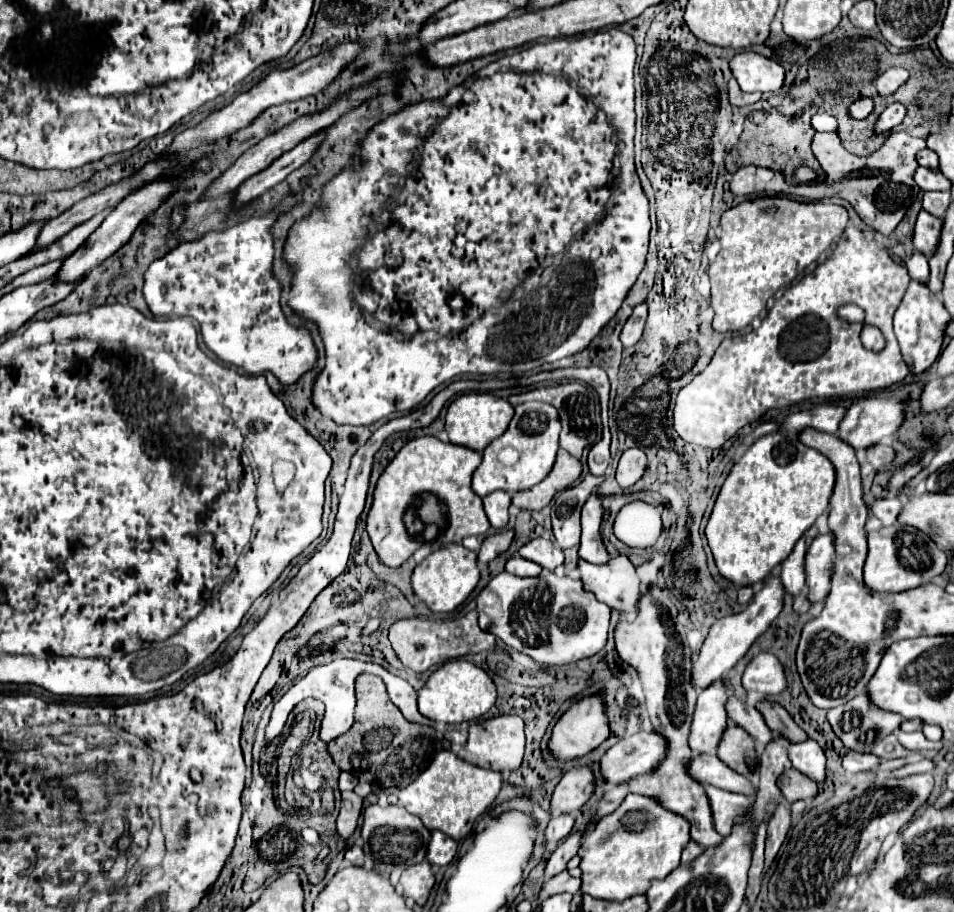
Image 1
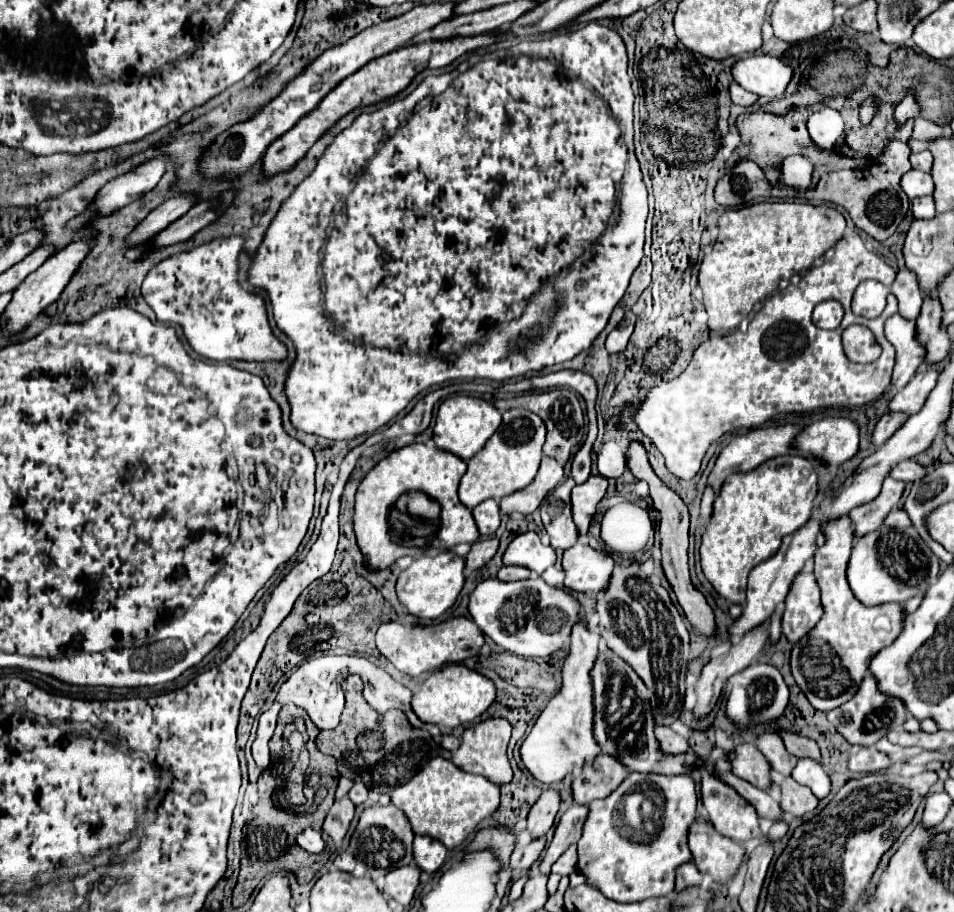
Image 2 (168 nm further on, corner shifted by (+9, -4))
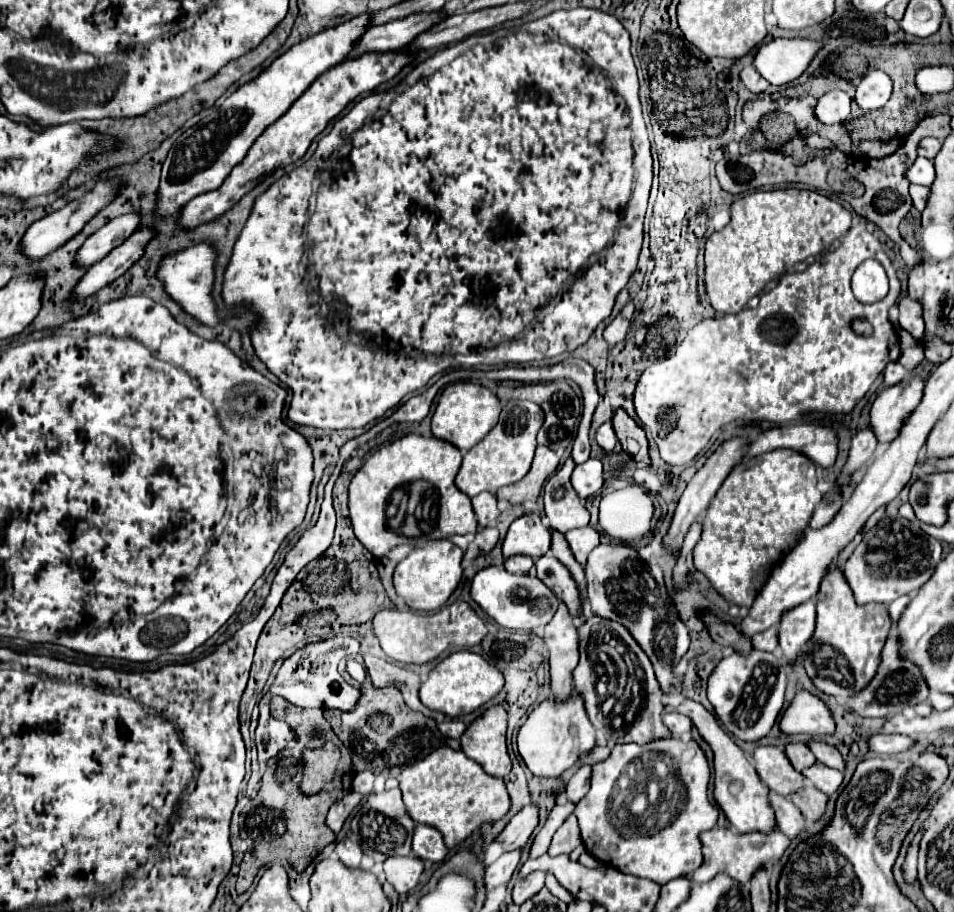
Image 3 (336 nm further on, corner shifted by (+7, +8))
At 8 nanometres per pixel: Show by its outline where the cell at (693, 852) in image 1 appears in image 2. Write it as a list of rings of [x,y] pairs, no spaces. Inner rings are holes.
[[[688,862],[684,866],[680,866],[680,870],[676,872],[676,888],[674,892],[682,892],[686,888],[692,888],[692,886],[700,886],[702,884],[702,874],[696,870],[694,862]]]

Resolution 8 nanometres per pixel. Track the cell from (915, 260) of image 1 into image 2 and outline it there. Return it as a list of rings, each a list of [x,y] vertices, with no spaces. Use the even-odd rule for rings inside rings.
[[[906,268],[898,270],[898,276],[890,286],[890,292],[898,298],[898,314],[908,320],[916,320],[922,308],[922,292],[918,288],[916,276]]]

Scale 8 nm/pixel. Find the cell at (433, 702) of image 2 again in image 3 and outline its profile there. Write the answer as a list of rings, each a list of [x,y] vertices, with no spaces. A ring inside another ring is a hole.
[[[460,650],[444,658],[428,676],[428,680],[420,686],[420,700],[424,706],[444,712],[448,716],[464,716],[480,708],[484,702],[494,698],[504,686],[502,672],[488,664],[480,654],[472,654],[468,650]]]

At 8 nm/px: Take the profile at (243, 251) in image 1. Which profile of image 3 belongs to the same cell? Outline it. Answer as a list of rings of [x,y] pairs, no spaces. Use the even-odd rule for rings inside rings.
[[[198,242],[194,246],[188,246],[184,250],[172,252],[158,264],[156,276],[164,284],[164,292],[192,318],[196,318],[200,324],[208,328],[216,328],[224,320],[218,318],[216,300],[212,296],[214,290],[214,262],[218,258],[218,250],[210,246],[210,242]]]

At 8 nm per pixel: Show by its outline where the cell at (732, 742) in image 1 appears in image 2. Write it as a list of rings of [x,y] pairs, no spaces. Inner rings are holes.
[[[742,744],[734,750],[732,758],[732,772],[744,780],[748,780],[752,786],[760,790],[770,790],[772,776],[770,776],[770,762],[766,756],[754,746],[754,744]]]

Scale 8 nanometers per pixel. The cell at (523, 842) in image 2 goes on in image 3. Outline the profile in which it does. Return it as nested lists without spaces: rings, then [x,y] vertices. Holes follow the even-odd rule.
[[[510,850],[510,852],[504,852],[494,864],[490,864],[486,868],[486,876],[484,876],[486,890],[492,890],[492,888],[508,882],[520,862],[520,856],[522,856],[522,850]]]

